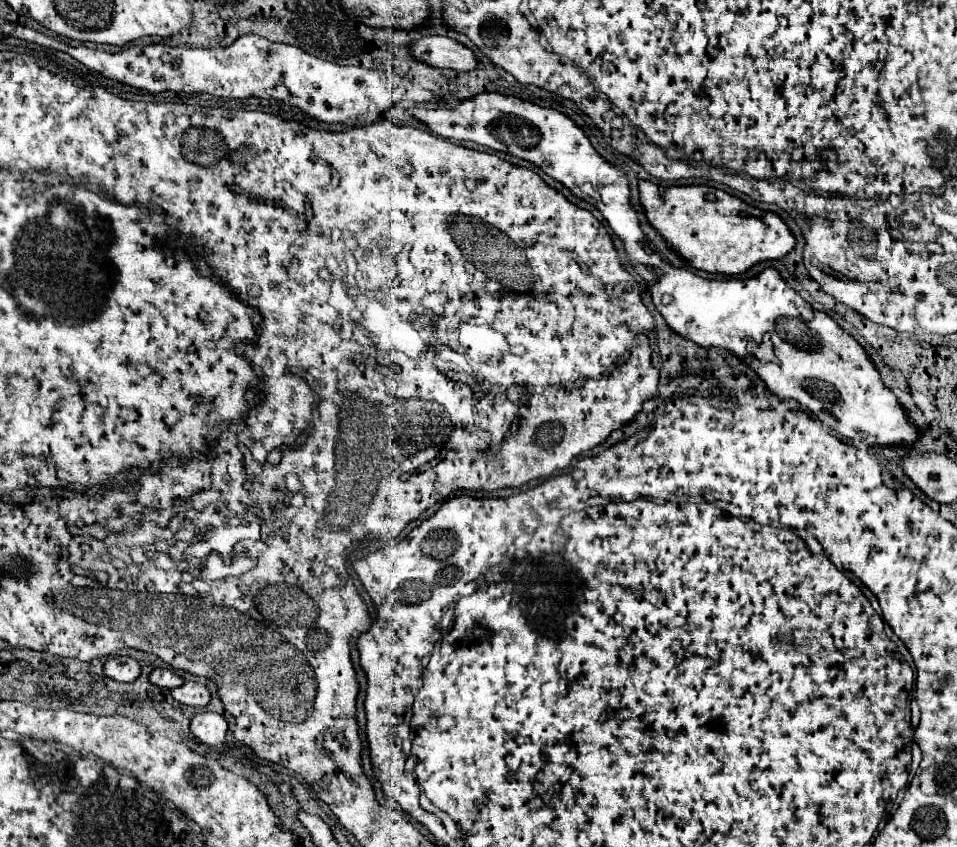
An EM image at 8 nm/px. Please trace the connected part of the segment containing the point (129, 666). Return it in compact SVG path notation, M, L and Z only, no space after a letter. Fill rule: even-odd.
M112 656L104 664L104 674L118 682L134 682L140 676L140 664L130 656Z

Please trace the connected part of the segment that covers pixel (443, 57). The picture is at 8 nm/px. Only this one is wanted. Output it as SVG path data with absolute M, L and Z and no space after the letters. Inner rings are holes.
M422 36L410 42L410 54L434 68L452 68L458 72L468 72L478 66L476 56L464 44L446 36Z

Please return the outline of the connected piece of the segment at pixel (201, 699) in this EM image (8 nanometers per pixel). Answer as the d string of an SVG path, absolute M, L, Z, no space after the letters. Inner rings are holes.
M184 682L182 686L172 690L172 698L180 704L194 706L194 708L204 708L210 702L210 692L204 684L198 682Z

